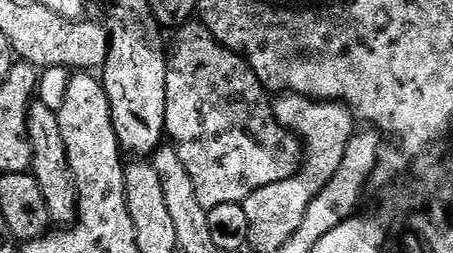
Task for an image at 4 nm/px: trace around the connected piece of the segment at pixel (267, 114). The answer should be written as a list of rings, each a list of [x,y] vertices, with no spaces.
[[[193,21],[180,28],[182,39],[172,44],[167,69],[167,109],[165,129],[168,142],[179,153],[183,169],[195,185],[199,205],[209,212],[219,205],[244,204],[251,193],[279,181],[287,181],[301,168],[303,144],[289,128],[275,117],[270,92],[255,77],[249,62],[217,42],[214,35],[200,22]]]

